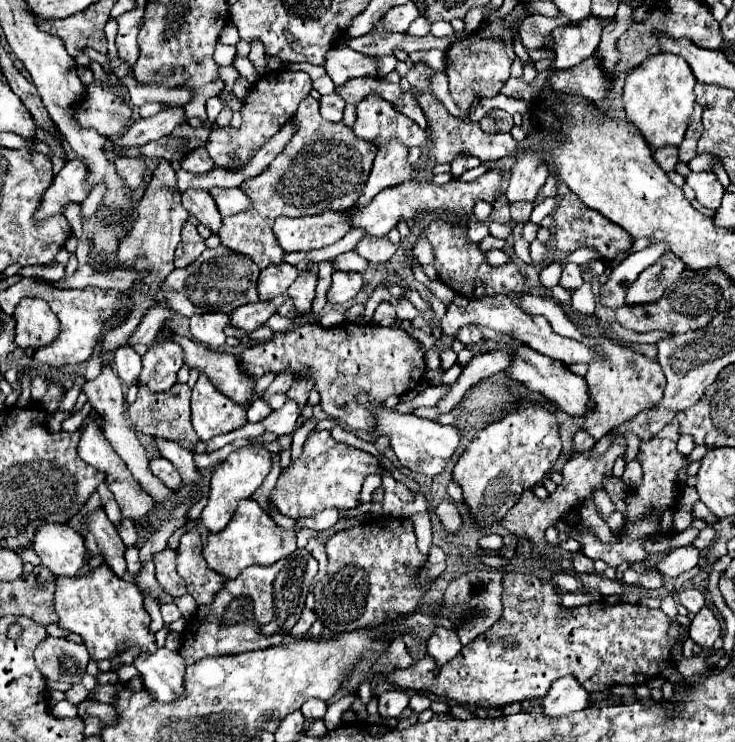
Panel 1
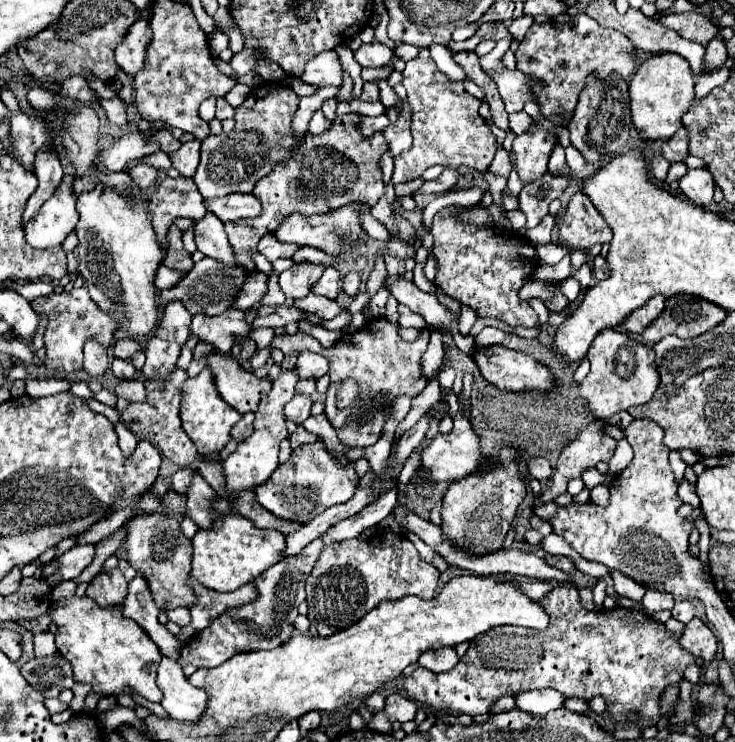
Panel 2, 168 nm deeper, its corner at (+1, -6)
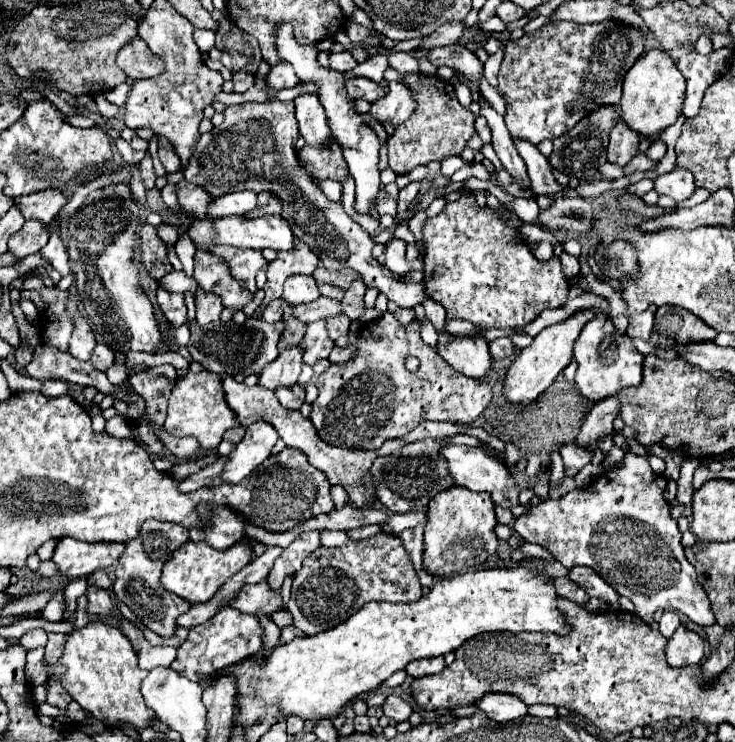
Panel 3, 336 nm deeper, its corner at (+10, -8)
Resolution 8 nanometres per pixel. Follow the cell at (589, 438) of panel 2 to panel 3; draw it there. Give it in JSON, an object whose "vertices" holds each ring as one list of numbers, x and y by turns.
{"vertices":[[617,395,601,401,601,403,597,401,593,405,591,413,587,415,585,423,581,425,581,431,579,431,577,439,575,439,575,443,579,443,585,449,595,447,599,437,605,437,605,435,611,433,615,413,617,413]]}

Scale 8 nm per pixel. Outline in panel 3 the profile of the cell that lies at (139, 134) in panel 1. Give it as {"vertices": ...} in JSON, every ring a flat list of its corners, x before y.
{"vertices":[[47,189,41,193,13,199,13,205,21,209,21,215,25,219,35,219,41,223,51,223,65,203,67,203,67,197,57,189]]}

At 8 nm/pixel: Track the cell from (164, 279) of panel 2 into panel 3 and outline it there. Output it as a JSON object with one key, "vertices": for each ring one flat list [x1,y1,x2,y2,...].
{"vertices":[[171,271,169,275,165,275,165,279,159,281,159,285,163,285,167,291,179,291,179,293,197,293,197,281,187,277,183,271]]}

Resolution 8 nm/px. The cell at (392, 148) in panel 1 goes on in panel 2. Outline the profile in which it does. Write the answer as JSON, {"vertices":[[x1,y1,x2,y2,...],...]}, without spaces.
{"vertices":[[404,99,404,107,400,109,400,121,396,125,388,125,384,129,384,137,388,141,388,151,392,153,392,157,402,155,402,151,410,149,412,143,412,135,410,135,410,105]]}

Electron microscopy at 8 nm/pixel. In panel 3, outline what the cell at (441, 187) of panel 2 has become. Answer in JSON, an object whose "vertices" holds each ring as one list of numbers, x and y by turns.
{"vertices":[[409,183,407,187,403,187,401,191,399,191,399,205,397,205,397,219,401,219,401,217,405,217,405,211,407,211,407,207,411,205,411,201,417,197,417,193,419,193,419,189,421,189,421,183]]}

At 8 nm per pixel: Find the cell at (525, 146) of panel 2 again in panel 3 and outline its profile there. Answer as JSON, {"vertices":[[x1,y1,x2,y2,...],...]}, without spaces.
{"vertices":[[561,21,555,25,543,25,541,29,533,31,531,35,523,35,517,41,509,41,505,47,497,85,497,93,505,99,505,125,509,133,537,145,545,137,559,137,567,133,573,125,577,125,577,121,581,121,581,117,587,117,601,105,617,107,621,99,623,77,643,53,645,33,621,21,603,21,597,25,577,25,571,21]]}

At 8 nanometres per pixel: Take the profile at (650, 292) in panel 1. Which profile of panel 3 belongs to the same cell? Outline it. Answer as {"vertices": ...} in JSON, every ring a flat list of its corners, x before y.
{"vertices":[[651,305,647,311,639,313,639,315,633,315,629,317,629,327,627,327,627,335,633,339,643,339,643,341,649,341,649,335,651,335,651,327,653,327,653,317,655,317,655,305]]}

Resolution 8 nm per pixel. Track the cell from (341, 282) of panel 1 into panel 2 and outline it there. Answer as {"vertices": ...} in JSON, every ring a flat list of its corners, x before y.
{"vertices":[[334,267,324,269,320,281,312,287,312,293,324,295,328,299,336,299,340,295,340,291,342,291,342,277]]}

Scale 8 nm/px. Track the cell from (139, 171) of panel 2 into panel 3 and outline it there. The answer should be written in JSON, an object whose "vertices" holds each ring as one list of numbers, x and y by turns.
{"vertices":[[145,155,143,161,141,161,141,177,143,177,145,189,153,189,153,187,155,187,155,179,157,179,157,175,155,175,153,161,151,161,149,155]]}

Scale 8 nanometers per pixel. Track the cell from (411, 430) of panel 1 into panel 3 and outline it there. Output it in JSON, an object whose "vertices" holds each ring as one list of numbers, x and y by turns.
{"vertices":[[447,445,443,451,443,457,449,463,449,469,457,481,457,485,463,485,471,491,487,491,493,497,493,503,499,503,503,507,519,505,519,487,515,473,495,457,491,457,483,447,465,447,465,445]]}

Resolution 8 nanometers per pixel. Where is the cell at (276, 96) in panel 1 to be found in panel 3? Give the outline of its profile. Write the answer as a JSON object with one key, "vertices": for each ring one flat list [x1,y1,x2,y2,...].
{"vertices":[[267,101,267,103,241,103,231,105,223,111,225,121,213,131,201,135,193,157,187,163,185,179,203,187,213,197,235,191,269,191,275,197,281,197,283,209,281,217,289,221,293,235,303,239,321,263,329,271,341,267,351,267,363,275,363,281,369,287,377,287,387,299,395,301,401,307,415,307,426,298,424,283,405,281,389,273,387,267,379,265,371,257,373,239,365,233,343,209,341,203,329,201,319,185,305,173,297,161,295,141,299,139,297,119,293,115,293,103,287,101]]}

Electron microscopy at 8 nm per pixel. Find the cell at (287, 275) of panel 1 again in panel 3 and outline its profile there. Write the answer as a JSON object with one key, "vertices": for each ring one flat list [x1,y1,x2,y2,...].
{"vertices":[[203,289,197,291,197,323,203,327,207,323,219,321,219,313,223,311,221,299]]}

